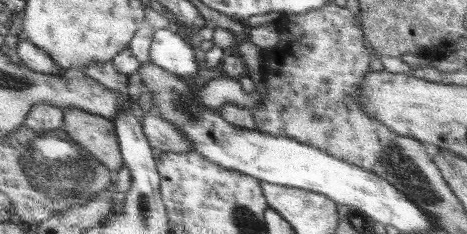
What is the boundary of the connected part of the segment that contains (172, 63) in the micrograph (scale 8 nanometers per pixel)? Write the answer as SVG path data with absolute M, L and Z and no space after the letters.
M174 29L155 31L151 62L187 80L191 80L193 73L197 71L193 49Z

